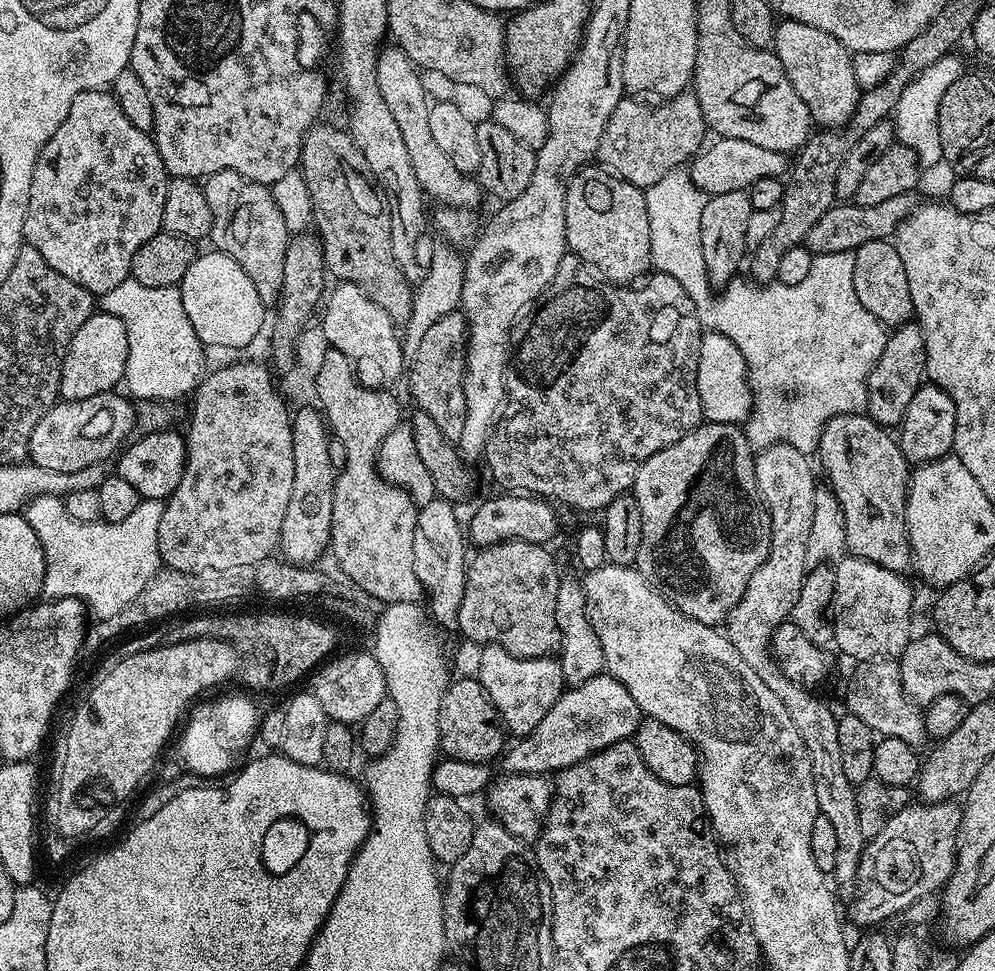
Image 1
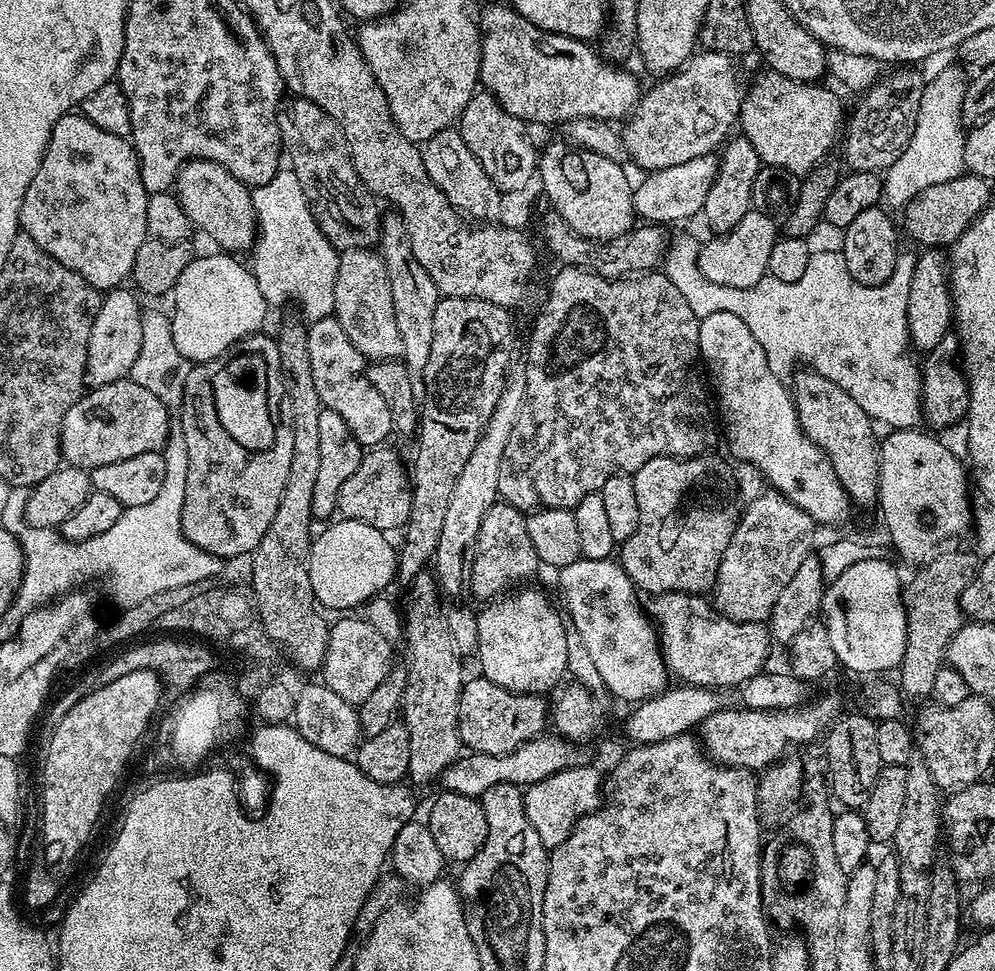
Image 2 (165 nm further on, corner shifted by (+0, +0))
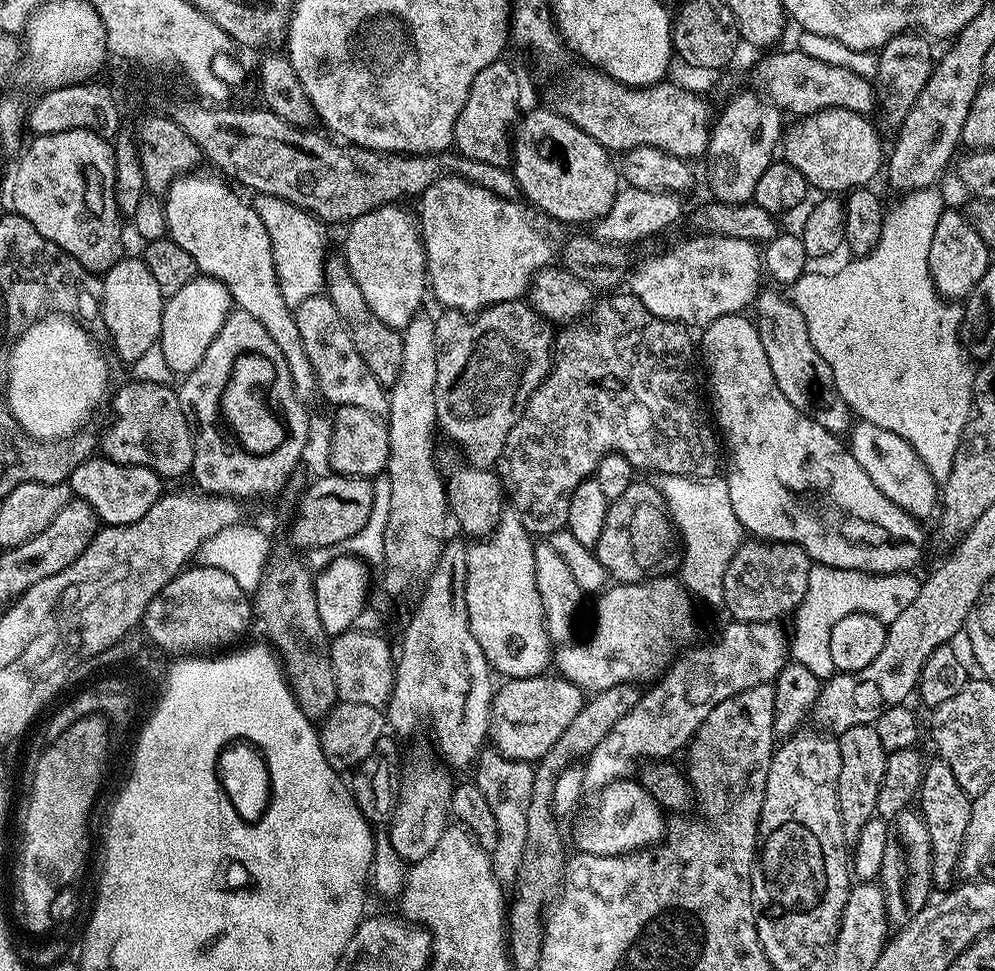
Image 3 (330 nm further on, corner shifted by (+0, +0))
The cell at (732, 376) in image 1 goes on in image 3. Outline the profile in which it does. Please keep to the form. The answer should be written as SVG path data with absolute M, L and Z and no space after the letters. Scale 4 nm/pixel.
M737 314L735 316L723 316L714 322L710 322L703 329L704 332L698 336L698 352L704 355L704 364L708 367L708 380L712 383L712 392L716 395L716 412L714 408L714 420L718 425L719 435L726 445L726 468L728 464L728 478L726 476L726 489L729 492L730 504L734 508L738 522L743 531L749 537L757 540L780 540L783 544L796 544L802 550L808 552L808 556L817 564L825 564L831 568L842 570L854 570L855 572L866 572L869 574L908 574L912 567L924 556L924 528L917 517L911 516L902 506L890 502L874 482L870 482L870 474L862 470L862 466L854 458L854 454L847 443L844 444L839 435L814 422L802 410L798 410L782 394L778 382L774 378L774 370L770 370L770 358L766 358L766 350L762 350L762 338L758 334L755 323L747 320L747 315Z

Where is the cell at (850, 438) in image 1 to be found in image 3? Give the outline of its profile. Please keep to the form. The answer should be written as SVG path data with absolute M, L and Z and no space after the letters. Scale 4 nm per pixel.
M761 291L754 301L755 308L754 323L762 338L762 350L766 350L766 358L770 358L770 370L774 370L774 378L782 394L786 394L802 414L818 422L818 426L837 434L847 433L854 423L854 414L848 409L842 394L838 394L838 386L834 386L834 374L830 374L826 358L814 350L800 307L792 303L785 293L783 296L780 292Z

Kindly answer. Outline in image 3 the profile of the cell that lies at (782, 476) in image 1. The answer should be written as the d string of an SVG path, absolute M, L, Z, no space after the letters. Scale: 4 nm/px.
M745 539L726 568L723 607L728 607L732 615L729 617L736 622L779 621L780 616L795 613L802 602L806 586L812 582L810 570L813 563L808 552L796 544Z

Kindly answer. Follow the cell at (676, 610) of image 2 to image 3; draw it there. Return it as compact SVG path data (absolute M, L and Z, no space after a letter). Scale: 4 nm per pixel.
M661 574L633 584L616 582L605 587L595 600L596 621L592 624L592 633L589 634L588 641L577 639L575 642L564 642L554 652L555 671L564 679L584 689L585 693L595 694L602 690L610 690L610 686L636 684L641 682L640 680L655 681L669 667L673 659L671 656L679 648L684 650L697 643L696 612L692 609L694 600L675 575Z

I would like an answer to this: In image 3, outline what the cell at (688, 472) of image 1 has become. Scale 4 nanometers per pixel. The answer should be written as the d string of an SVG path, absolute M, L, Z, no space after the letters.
M633 482L617 500L609 503L606 522L602 522L602 534L594 551L598 562L606 566L609 577L621 584L650 580L661 573L671 573L677 567L678 536L663 494L655 483Z

